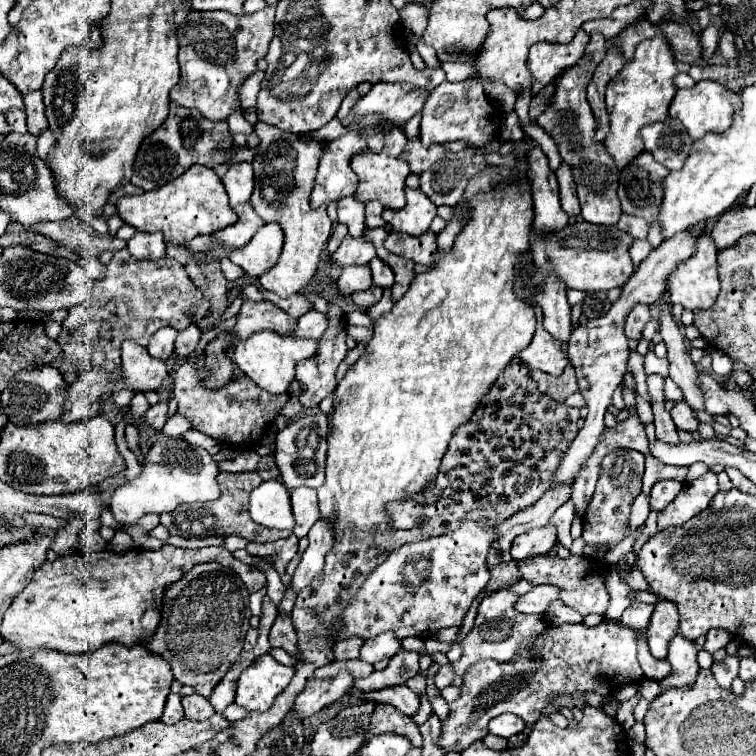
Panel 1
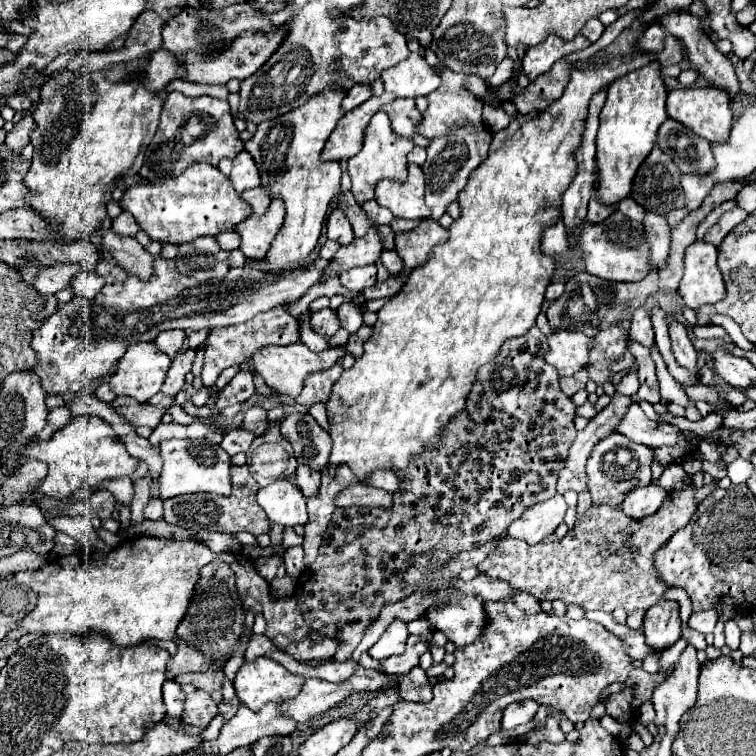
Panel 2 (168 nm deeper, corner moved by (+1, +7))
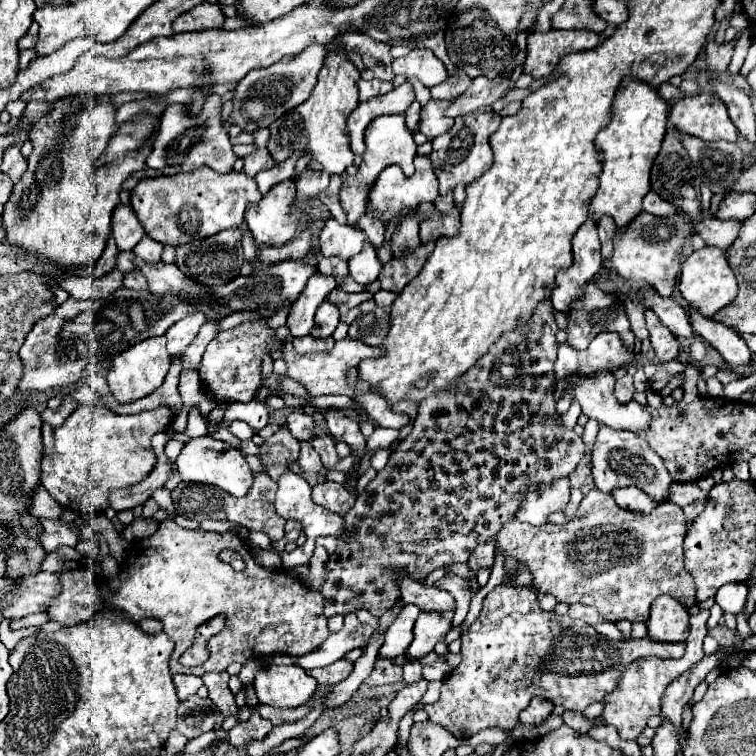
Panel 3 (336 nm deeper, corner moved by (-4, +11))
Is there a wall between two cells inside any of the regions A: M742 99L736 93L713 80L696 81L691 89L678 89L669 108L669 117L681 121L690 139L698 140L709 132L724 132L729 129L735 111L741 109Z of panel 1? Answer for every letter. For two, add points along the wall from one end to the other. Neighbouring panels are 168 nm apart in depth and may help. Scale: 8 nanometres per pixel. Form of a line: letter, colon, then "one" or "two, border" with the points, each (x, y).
A: one

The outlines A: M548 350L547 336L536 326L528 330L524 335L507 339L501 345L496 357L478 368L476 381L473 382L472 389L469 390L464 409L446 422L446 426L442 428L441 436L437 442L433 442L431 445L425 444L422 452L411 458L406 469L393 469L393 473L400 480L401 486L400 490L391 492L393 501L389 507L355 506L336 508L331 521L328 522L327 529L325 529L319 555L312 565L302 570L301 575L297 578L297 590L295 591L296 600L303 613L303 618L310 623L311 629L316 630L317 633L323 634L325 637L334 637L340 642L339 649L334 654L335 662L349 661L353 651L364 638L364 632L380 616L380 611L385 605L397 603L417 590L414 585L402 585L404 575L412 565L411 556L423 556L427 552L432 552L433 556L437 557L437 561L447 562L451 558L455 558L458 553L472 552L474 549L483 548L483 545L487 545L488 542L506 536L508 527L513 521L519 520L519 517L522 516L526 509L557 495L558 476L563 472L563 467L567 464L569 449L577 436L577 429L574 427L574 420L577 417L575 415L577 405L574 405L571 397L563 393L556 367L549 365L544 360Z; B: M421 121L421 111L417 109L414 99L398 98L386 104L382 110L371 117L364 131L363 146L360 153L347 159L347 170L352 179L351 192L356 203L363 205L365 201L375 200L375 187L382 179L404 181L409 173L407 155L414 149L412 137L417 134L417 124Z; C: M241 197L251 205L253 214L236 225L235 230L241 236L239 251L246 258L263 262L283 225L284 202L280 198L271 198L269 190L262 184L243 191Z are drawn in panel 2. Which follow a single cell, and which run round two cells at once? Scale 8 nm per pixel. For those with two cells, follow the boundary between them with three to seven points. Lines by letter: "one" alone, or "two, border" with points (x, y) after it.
A: one
B: two, border (382, 108), (389, 119), (391, 128), (397, 134), (411, 139)
C: two, border (273, 198), (263, 213), (253, 214)

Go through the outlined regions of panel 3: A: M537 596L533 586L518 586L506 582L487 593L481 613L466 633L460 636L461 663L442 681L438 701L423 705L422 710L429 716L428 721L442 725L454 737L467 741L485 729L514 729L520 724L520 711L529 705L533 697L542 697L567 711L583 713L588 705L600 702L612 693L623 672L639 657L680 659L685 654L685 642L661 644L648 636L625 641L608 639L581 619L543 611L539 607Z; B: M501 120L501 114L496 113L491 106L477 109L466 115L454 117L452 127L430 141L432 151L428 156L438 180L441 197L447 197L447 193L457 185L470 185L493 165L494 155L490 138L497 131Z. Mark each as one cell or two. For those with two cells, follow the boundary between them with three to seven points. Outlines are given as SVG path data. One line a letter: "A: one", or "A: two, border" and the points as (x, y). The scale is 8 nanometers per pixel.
A: one
B: one

